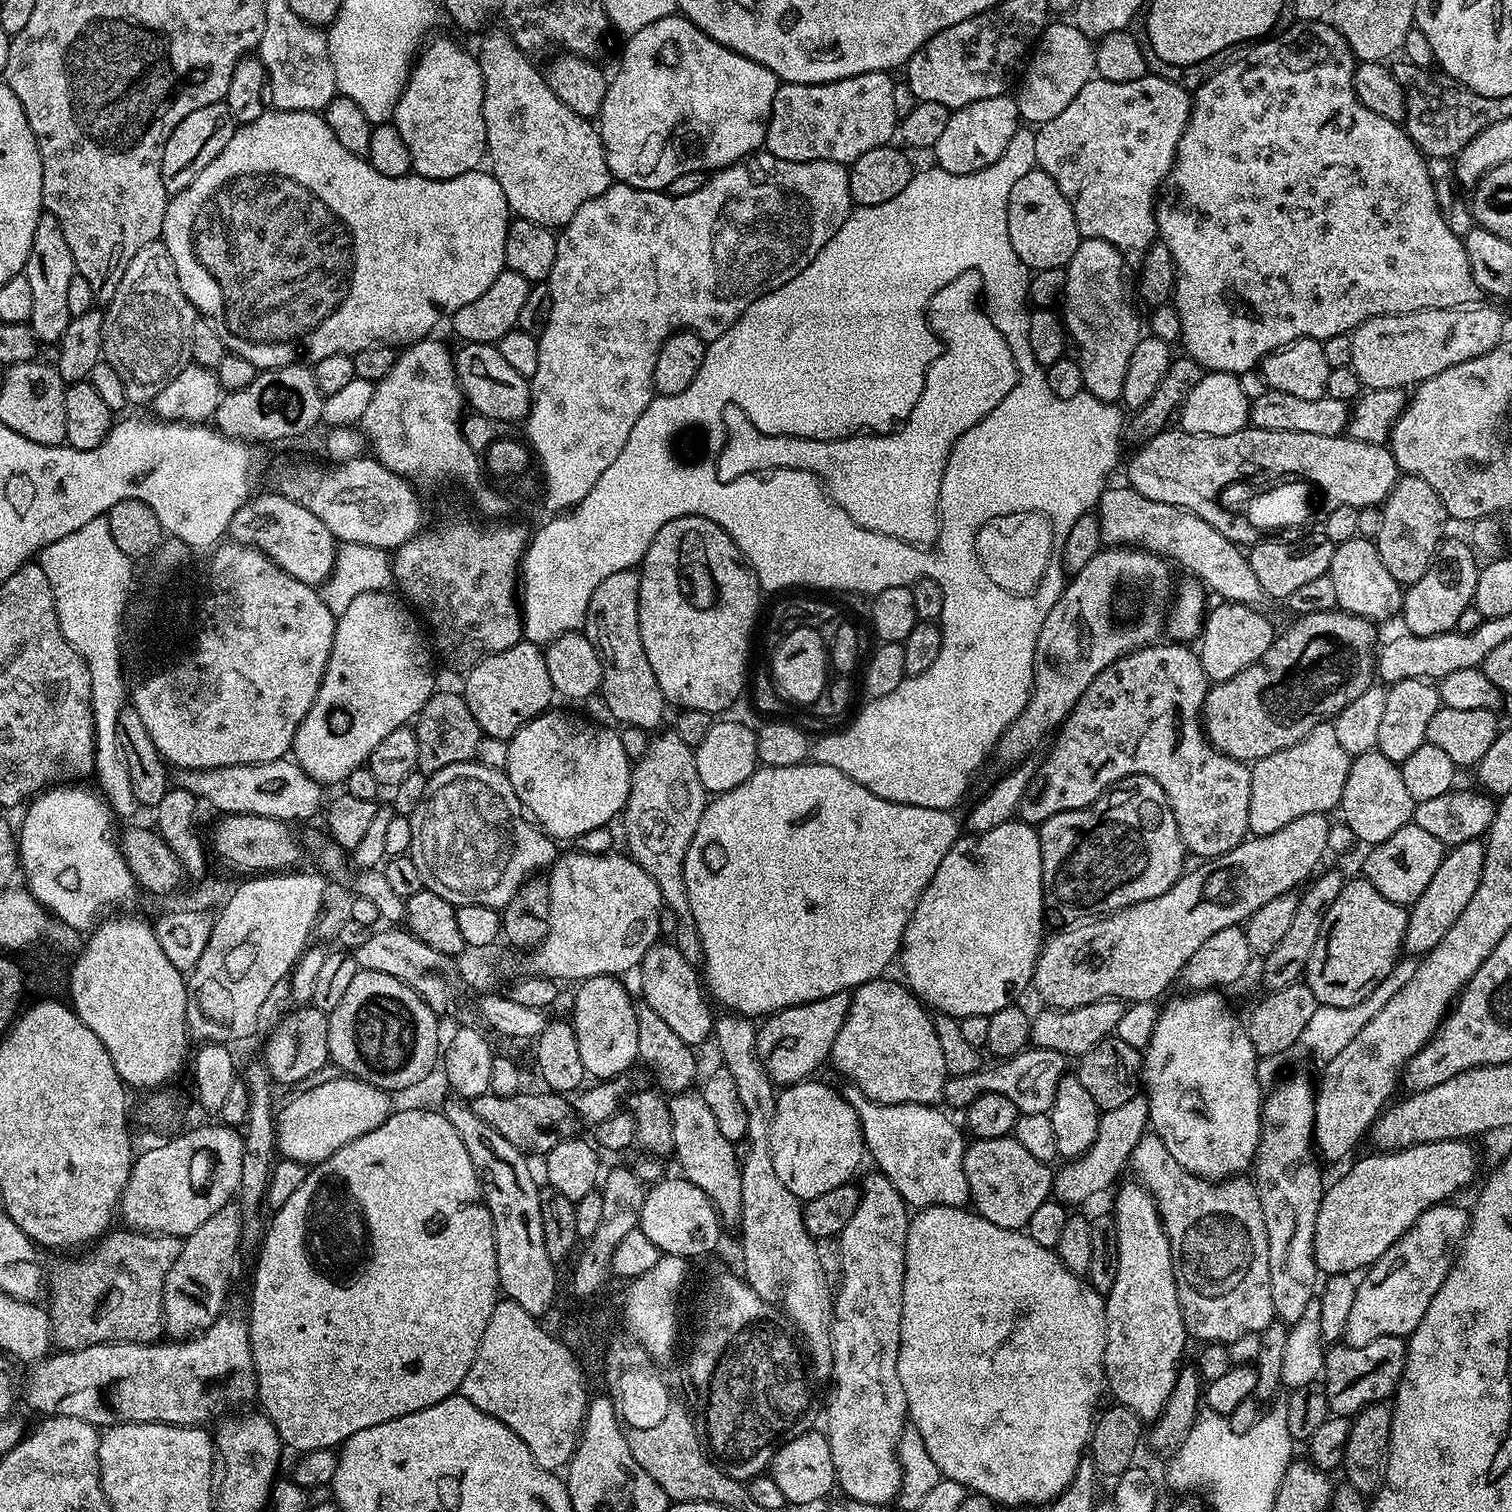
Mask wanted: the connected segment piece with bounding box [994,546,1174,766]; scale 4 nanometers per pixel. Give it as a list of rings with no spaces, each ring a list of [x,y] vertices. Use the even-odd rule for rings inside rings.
[[[1108,546],[1096,552],[1094,558],[1082,566],[1082,570],[1075,572],[1065,583],[1058,602],[1054,602],[1054,610],[1050,610],[1050,614],[1046,614],[1046,622],[1042,622],[1038,646],[1034,650],[1032,690],[1016,721],[1000,735],[994,749],[995,759],[1000,759],[1004,764],[1012,764],[1008,766],[1024,762],[1047,732],[1052,734],[1059,729],[1068,716],[1068,711],[1075,706],[1078,698],[1082,698],[1086,686],[1090,686],[1090,682],[1094,682],[1102,670],[1109,668],[1118,658],[1157,643],[1165,635],[1166,613],[1174,599],[1171,566],[1173,567],[1160,553],[1143,546]]]

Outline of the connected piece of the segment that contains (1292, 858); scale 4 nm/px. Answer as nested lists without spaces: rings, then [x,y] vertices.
[[[1322,812],[1305,814],[1303,818],[1294,818],[1294,822],[1282,826],[1282,830],[1274,830],[1274,834],[1249,835],[1241,844],[1234,846],[1234,850],[1205,859],[1197,868],[1189,867],[1174,882],[1174,886],[1166,890],[1166,894],[1158,894],[1158,898],[1126,906],[1110,916],[1064,926],[1061,932],[1053,936],[1051,933],[1040,946],[1031,987],[1034,992],[1036,988],[1037,994],[1049,1008],[1077,1008],[1110,999],[1138,1003],[1159,1001],[1159,996],[1172,983],[1177,983],[1187,960],[1208,938],[1227,927],[1243,925],[1254,910],[1266,906],[1266,902],[1282,894],[1299,889],[1321,867],[1320,859],[1324,852],[1329,851],[1328,835],[1332,824],[1328,819]]]

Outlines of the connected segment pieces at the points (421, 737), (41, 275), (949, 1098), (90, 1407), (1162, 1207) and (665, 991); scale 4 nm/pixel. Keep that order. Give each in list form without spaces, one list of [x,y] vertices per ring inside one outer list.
[[[437,690],[422,706],[422,710],[414,721],[418,738],[417,769],[425,774],[442,770],[442,766],[454,766],[458,762],[466,762],[475,757],[480,748],[482,733],[474,714],[470,714],[470,706],[466,706],[463,695],[459,691],[443,692]]]
[[[41,211],[38,226],[34,226],[34,242],[30,246],[30,254],[26,258],[23,273],[26,282],[30,282],[32,291],[32,309],[27,323],[37,341],[55,345],[66,334],[66,326],[72,321],[67,289],[70,278],[77,275],[76,263],[70,254],[70,246],[66,246],[66,234],[62,234],[62,226],[54,214]]]
[[[1029,1046],[1023,1052],[1017,1052],[1015,1056],[1009,1056],[996,1062],[993,1068],[981,1067],[980,1071],[965,1076],[949,1076],[944,1094],[943,1103],[948,1103],[949,1109],[967,1109],[970,1102],[979,1096],[981,1092],[993,1092],[1002,1094],[1014,1102],[1017,1113],[1042,1114],[1051,1112],[1054,1094],[1058,1090],[1058,1082],[1066,1075],[1066,1057],[1058,1050],[1046,1050]]]
[[[221,1314],[203,1332],[187,1338],[176,1338],[172,1344],[99,1344],[73,1352],[67,1350],[49,1354],[31,1365],[32,1377],[22,1388],[25,1400],[41,1417],[65,1416],[95,1424],[104,1430],[114,1424],[183,1424],[204,1426],[223,1417],[229,1410],[240,1410],[243,1404],[257,1399],[256,1371],[248,1337],[248,1322],[243,1315]]]
[[[1146,1134],[1134,1146],[1132,1159],[1130,1161],[1130,1172],[1133,1172],[1135,1179],[1144,1185],[1149,1194],[1156,1198],[1156,1209],[1160,1211],[1160,1219],[1164,1221],[1164,1233],[1170,1242],[1172,1260],[1175,1262],[1174,1274],[1176,1275],[1176,1289],[1178,1290],[1178,1302],[1182,1310],[1184,1319],[1184,1331],[1188,1333],[1193,1341],[1215,1342],[1225,1346],[1234,1343],[1235,1340],[1242,1338],[1243,1335],[1251,1332],[1261,1333],[1266,1326],[1270,1326],[1277,1319],[1274,1308],[1274,1301],[1270,1294],[1270,1258],[1268,1257],[1268,1239],[1266,1238],[1266,1222],[1262,1218],[1262,1202],[1256,1193],[1256,1185],[1251,1179],[1243,1175],[1231,1177],[1219,1182],[1209,1182],[1201,1176],[1190,1174],[1178,1162],[1174,1162],[1174,1157],[1170,1155],[1170,1150],[1162,1146],[1162,1142],[1155,1134]]]
[[[664,943],[652,944],[640,963],[638,975],[640,992],[644,995],[643,1003],[654,1010],[654,1014],[659,1014],[670,1026],[670,1030],[682,1038],[682,1042],[699,1046],[707,1036],[709,1039],[713,1035],[714,1021],[714,1012],[708,1009],[709,1001],[706,999],[701,973],[693,964],[686,962],[682,954],[678,954],[675,943]]]

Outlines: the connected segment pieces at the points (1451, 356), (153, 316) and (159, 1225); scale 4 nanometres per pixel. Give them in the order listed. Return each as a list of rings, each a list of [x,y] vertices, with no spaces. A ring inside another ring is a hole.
[[[1480,307],[1431,308],[1401,316],[1370,318],[1351,333],[1352,363],[1350,366],[1358,374],[1361,385],[1368,390],[1374,388],[1407,389],[1409,386],[1421,384],[1424,380],[1434,378],[1434,374],[1442,374],[1442,370],[1450,370],[1450,366],[1458,366],[1470,358],[1478,358],[1502,343],[1506,336],[1503,314],[1496,308]]]
[[[160,240],[150,242],[146,246],[142,246],[142,250],[138,250],[138,254],[134,254],[134,258],[130,258],[130,266],[126,266],[126,274],[122,274],[122,282],[118,282],[118,290],[114,290],[114,298],[103,309],[104,313],[104,329],[102,330],[102,346],[104,347],[104,355],[102,359],[110,366],[114,366],[122,378],[122,386],[126,386],[126,394],[129,401],[133,405],[144,404],[155,401],[158,394],[162,394],[162,390],[166,390],[166,386],[170,386],[170,382],[174,382],[174,378],[178,378],[178,374],[182,374],[182,370],[186,370],[186,366],[192,363],[192,355],[190,354],[190,329],[194,327],[194,322],[198,319],[198,313],[192,307],[192,303],[186,298],[186,294],[182,294],[182,286],[178,274],[174,270],[174,262],[170,258],[170,254],[166,250],[166,246]]]
[[[218,1122],[210,1126],[198,1126],[192,1130],[188,1130],[172,1140],[156,1146],[144,1154],[137,1155],[137,1158],[133,1161],[130,1178],[127,1179],[127,1184],[123,1188],[123,1194],[120,1196],[120,1207],[118,1214],[120,1218],[123,1218],[125,1227],[132,1229],[133,1231],[151,1232],[153,1235],[162,1236],[179,1236],[185,1238],[198,1230],[199,1226],[202,1226],[210,1216],[218,1212],[222,1206],[231,1203],[231,1200],[237,1195],[242,1176],[242,1150],[244,1149],[243,1133],[232,1127],[231,1125],[225,1125]]]

